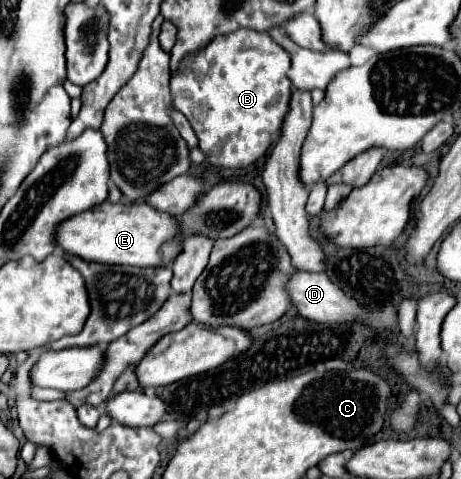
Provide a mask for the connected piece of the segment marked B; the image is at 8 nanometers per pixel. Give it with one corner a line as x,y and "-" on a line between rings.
239,29
229,35
215,37
205,49
189,55
181,69
171,77
171,93
177,111
181,111
193,125
199,137
199,149
207,155
207,161
217,167
247,167
263,157
279,133
283,119
289,111
293,85
287,77
291,59
277,45
269,33
257,33
251,29

